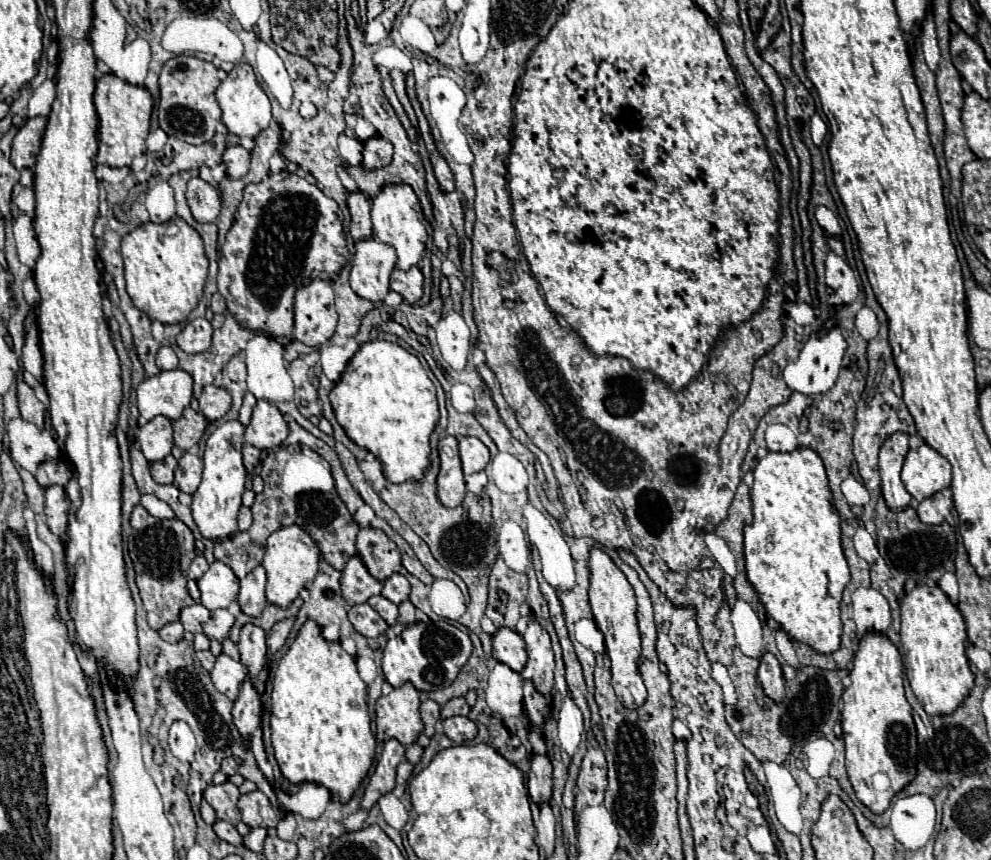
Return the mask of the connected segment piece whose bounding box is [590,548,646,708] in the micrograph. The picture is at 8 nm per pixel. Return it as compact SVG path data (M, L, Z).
M602 548L590 550L590 604L598 628L604 634L606 652L612 664L612 686L618 694L618 700L626 708L638 708L646 700L646 688L636 668L640 654L638 622L636 622L636 596L626 580L624 572L612 562L612 558Z

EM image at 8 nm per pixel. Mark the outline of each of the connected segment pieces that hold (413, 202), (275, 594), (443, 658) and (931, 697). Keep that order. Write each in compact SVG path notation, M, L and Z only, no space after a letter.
M386 184L380 188L378 196L372 198L372 224L374 224L374 236L386 244L392 244L398 254L396 266L402 270L408 270L410 266L418 264L420 256L426 250L426 224L424 214L420 208L420 200L410 184Z
M294 524L282 526L280 530L268 536L266 554L264 554L262 564L266 568L266 578L268 578L268 584L266 584L268 602L280 608L286 608L298 596L298 592L308 582L314 580L314 574L318 572L318 564L320 564L320 548L312 540L312 536L300 526L294 526Z
M438 620L430 624L416 622L404 628L400 636L388 640L382 658L382 672L394 688L402 686L404 682L412 682L414 688L420 692L442 690L450 686L450 682L454 682L458 670L466 664L470 652L472 652L470 636L460 628L448 624L446 620Z
M920 584L900 598L902 652L910 670L910 686L928 714L950 714L974 686L966 658L966 622L958 606L940 586Z

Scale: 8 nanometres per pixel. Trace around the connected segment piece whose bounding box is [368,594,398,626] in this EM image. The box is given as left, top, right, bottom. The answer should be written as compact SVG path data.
M378 594L378 596L372 596L372 598L368 600L368 604L370 604L390 626L396 624L396 620L398 620L398 606L392 604L388 598L384 598L382 594Z

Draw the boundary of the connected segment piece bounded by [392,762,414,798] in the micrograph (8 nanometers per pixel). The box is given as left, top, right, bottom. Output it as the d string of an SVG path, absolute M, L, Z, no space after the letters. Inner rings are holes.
M402 762L400 766L398 766L398 770L396 770L396 788L392 790L398 798L404 794L404 788L406 788L406 784L408 784L408 780L410 780L410 776L412 776L412 764L410 762Z

